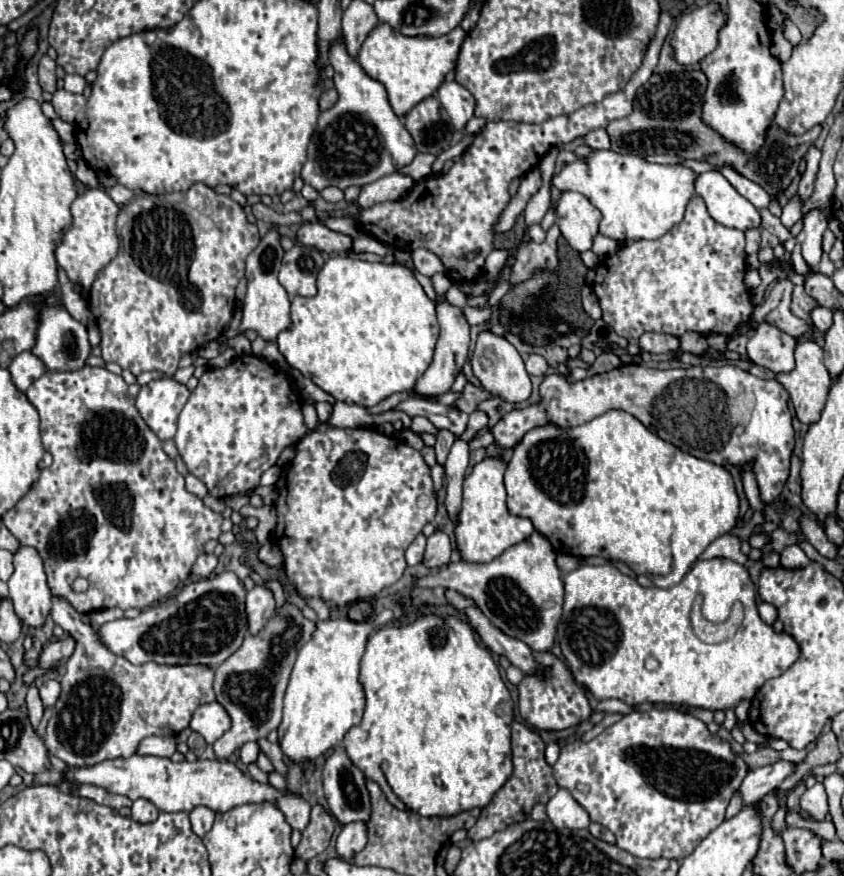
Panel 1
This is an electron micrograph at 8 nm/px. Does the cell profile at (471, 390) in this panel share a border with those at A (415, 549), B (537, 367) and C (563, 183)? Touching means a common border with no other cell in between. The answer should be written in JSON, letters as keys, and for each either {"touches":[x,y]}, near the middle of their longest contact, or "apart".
{"A":"apart","B":"apart","C":"apart"}

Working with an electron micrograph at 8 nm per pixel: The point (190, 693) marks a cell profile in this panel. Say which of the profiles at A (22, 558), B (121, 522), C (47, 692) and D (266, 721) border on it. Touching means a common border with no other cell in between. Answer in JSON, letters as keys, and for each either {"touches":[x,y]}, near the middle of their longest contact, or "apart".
{"A":{"touches":[51,604]},"B":{"touches":[68,602]},"C":{"touches":[59,694]},"D":{"touches":[213,683]}}

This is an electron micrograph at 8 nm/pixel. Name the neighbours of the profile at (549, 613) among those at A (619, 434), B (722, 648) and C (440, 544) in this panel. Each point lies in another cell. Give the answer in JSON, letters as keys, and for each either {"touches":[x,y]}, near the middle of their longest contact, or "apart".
{"A":{"touches":[548,540]},"B":{"touches":[561,608]},"C":{"touches":[440,567]}}

